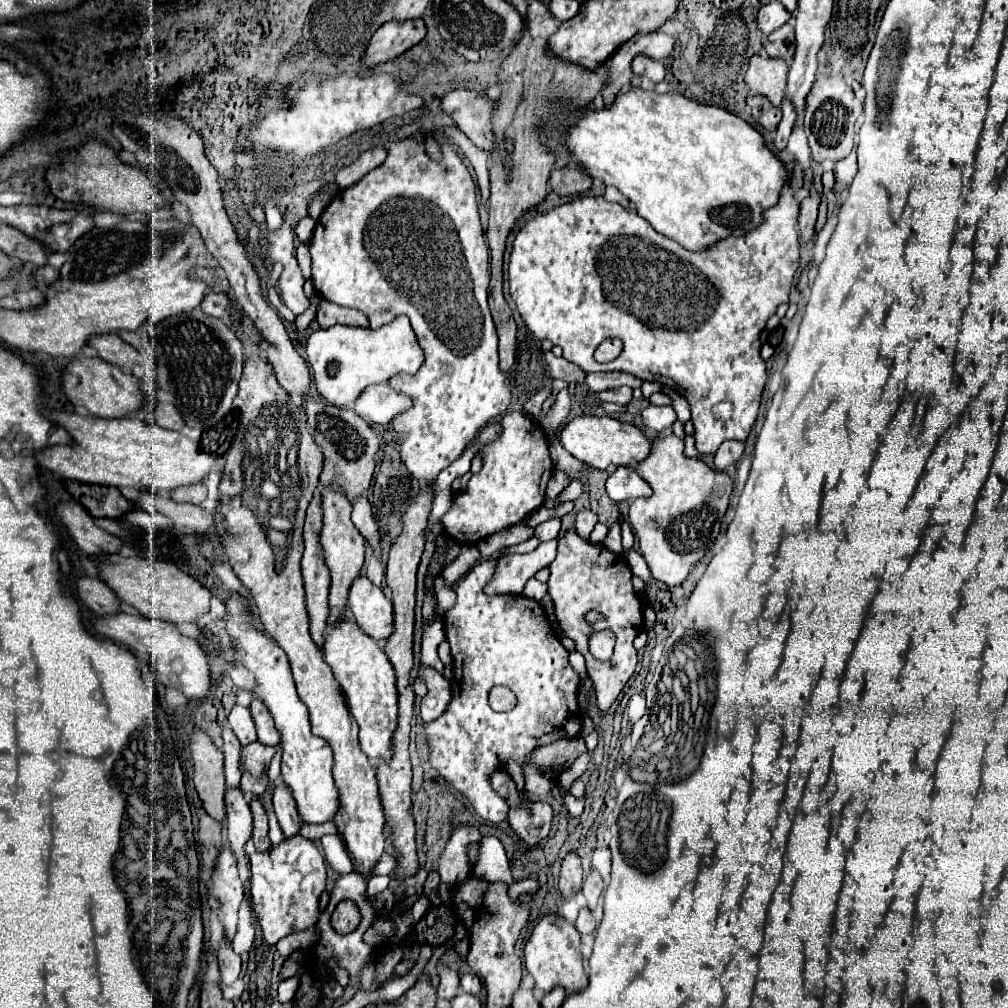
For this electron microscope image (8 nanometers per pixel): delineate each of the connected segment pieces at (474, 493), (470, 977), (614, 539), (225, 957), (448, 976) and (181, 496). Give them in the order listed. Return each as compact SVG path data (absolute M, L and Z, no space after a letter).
M524 412L502 416L500 428L498 438L478 450L482 470L470 478L464 492L454 496L446 518L442 518L446 534L462 544L476 544L486 536L522 522L544 502L546 484L552 476L552 460L542 428Z
M464 974L464 976L460 976L460 988L468 994L478 994L480 978L476 974Z
M618 522L612 524L612 528L610 528L610 532L608 532L608 538L606 538L604 546L606 546L610 552L614 552L614 554L620 554L620 552L622 552L622 542L620 542L620 524L618 524Z
M222 940L218 960L220 960L220 984L222 986L234 984L234 980L240 976L240 956L232 952L228 940Z
M438 964L438 996L440 998L454 998L458 992L458 974L450 970L446 964Z
M196 482L192 486L178 486L172 490L172 500L174 502L190 502L190 504L200 504L206 498L206 486L202 482Z

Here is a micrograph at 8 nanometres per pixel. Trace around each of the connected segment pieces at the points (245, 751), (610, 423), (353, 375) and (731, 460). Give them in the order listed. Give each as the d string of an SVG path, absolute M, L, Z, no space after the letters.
M250 742L248 746L242 748L240 752L240 770L242 770L242 780L240 780L240 790L244 794L258 796L266 790L266 770L268 764L274 756L272 746L262 746L260 742Z
M576 416L566 422L558 432L560 444L574 458L586 462L592 468L612 470L618 466L630 466L632 460L642 460L650 452L650 438L632 424L622 424L608 416Z
M400 316L378 330L336 324L326 330L312 332L308 338L308 364L316 390L334 406L352 404L366 386L388 382L388 378L398 372L416 374L422 362L422 348L418 346L406 316Z
M726 440L718 448L718 452L714 456L714 466L718 470L726 470L728 466L734 466L740 460L742 452L744 452L744 442L740 442L740 440Z

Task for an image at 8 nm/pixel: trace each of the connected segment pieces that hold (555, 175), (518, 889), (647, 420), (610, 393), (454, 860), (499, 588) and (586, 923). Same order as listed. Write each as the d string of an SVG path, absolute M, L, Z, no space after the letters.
M566 166L550 174L550 184L558 196L572 196L572 194L586 192L592 186L592 178L584 174L580 166L572 166L572 168Z
M526 878L526 880L518 880L518 882L514 882L510 888L508 888L508 894L510 894L510 898L514 900L514 902L518 902L518 896L520 894L534 894L538 888L534 888L538 884L538 888L540 888L540 882L538 880L534 880L534 878Z
M650 404L642 410L642 420L648 430L660 434L672 428L672 424L676 422L676 412L672 406L652 406Z
M622 386L618 390L604 390L604 392L598 392L596 398L600 402L614 402L614 404L628 404L632 400L632 388L628 386Z
M458 826L448 838L440 858L438 858L438 874L442 882L456 884L470 874L470 862L466 856L466 846L470 842L482 840L482 834L474 826Z
M548 540L530 554L500 554L484 594L520 594L526 580L556 558L556 546L558 540Z
M584 906L580 910L578 920L576 920L576 928L578 928L580 934L590 934L590 932L596 930L596 920L594 920L594 916L592 916L592 912L590 912L588 906Z

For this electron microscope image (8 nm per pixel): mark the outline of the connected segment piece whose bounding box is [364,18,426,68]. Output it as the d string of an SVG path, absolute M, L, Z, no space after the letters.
M422 18L416 20L390 20L382 24L372 36L364 54L364 66L376 66L388 62L408 48L418 44L426 36L426 24Z

